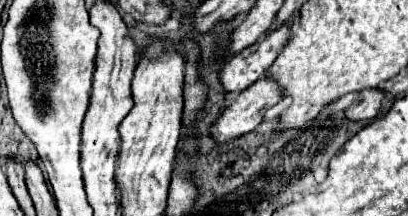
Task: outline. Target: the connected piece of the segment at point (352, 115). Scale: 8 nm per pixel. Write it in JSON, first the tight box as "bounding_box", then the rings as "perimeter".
{"bounding_box":[346,89,386,121],"perimeter":[[[364,89],[358,93],[358,99],[346,109],[346,117],[352,121],[374,119],[380,113],[384,97],[386,93],[382,93],[382,89]]]}

